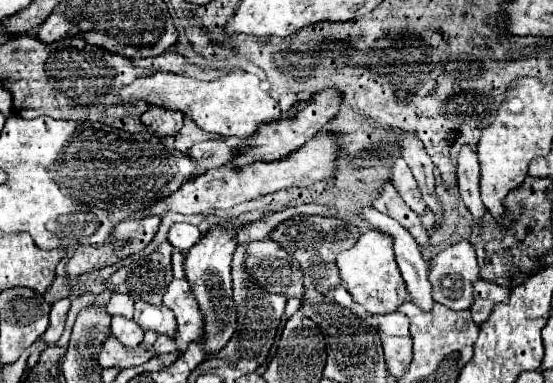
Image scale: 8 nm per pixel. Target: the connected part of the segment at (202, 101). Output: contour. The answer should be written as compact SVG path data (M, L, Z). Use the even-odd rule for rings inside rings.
M152 72L146 78L124 86L120 90L120 102L138 102L144 100L152 106L164 106L166 110L180 110L184 116L194 120L202 130L220 134L224 138L252 136L260 124L274 122L280 116L280 106L270 98L268 92L260 88L258 76L246 72L232 72L210 82L200 82L188 76L178 76L170 72Z

